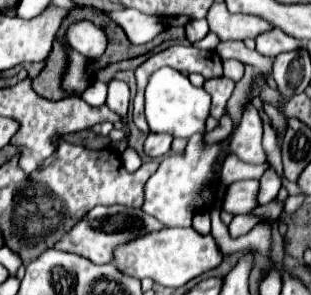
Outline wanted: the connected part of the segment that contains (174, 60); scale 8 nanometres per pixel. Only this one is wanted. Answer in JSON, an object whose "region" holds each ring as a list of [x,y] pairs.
{"region":[[[173,45],[157,55],[151,55],[145,63],[141,63],[135,69],[135,77],[137,77],[137,89],[143,89],[143,85],[147,85],[147,77],[151,71],[159,69],[159,67],[173,67],[181,73],[201,73],[205,79],[211,77],[221,77],[223,75],[223,67],[221,67],[221,57],[215,51],[201,51],[193,45],[185,47],[185,45]]]}

